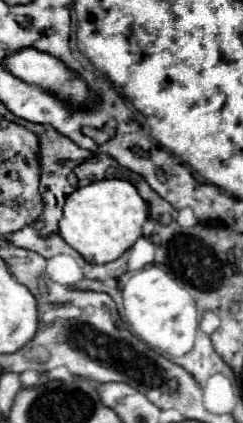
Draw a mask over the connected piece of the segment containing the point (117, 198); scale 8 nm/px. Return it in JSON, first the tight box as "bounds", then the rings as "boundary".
{"bounds":[59,178,147,264],"boundary":[[[105,178],[77,188],[73,194],[67,196],[63,206],[63,218],[59,220],[59,234],[87,262],[107,264],[117,260],[125,250],[135,244],[137,238],[143,236],[141,228],[147,216],[147,204],[131,182]]]}

